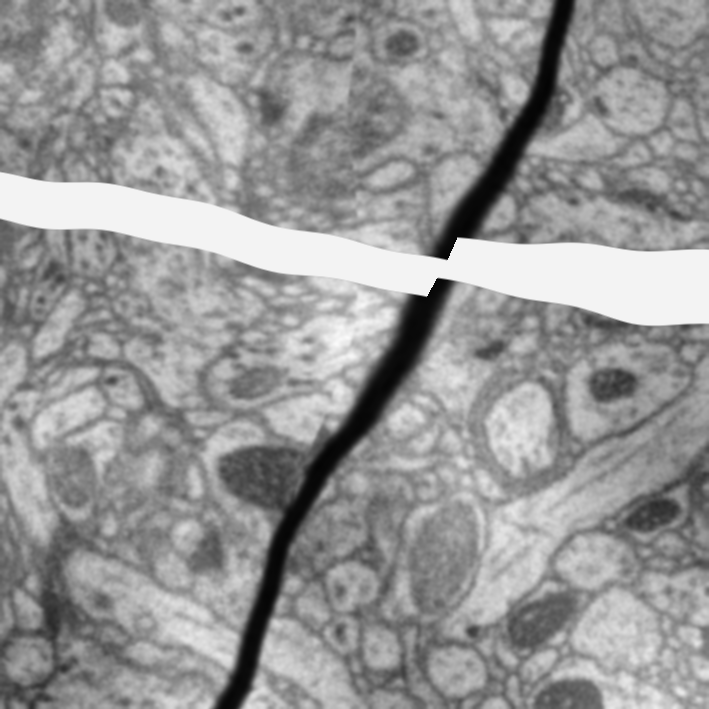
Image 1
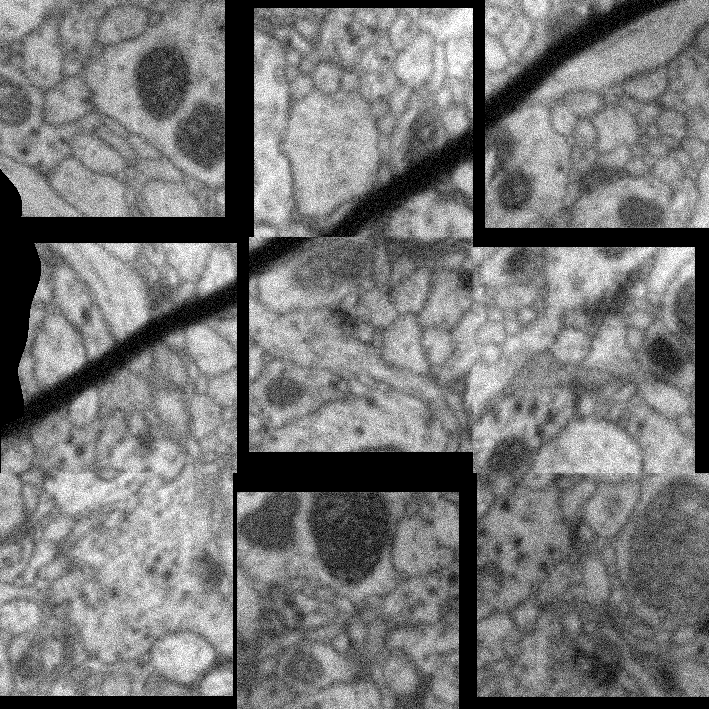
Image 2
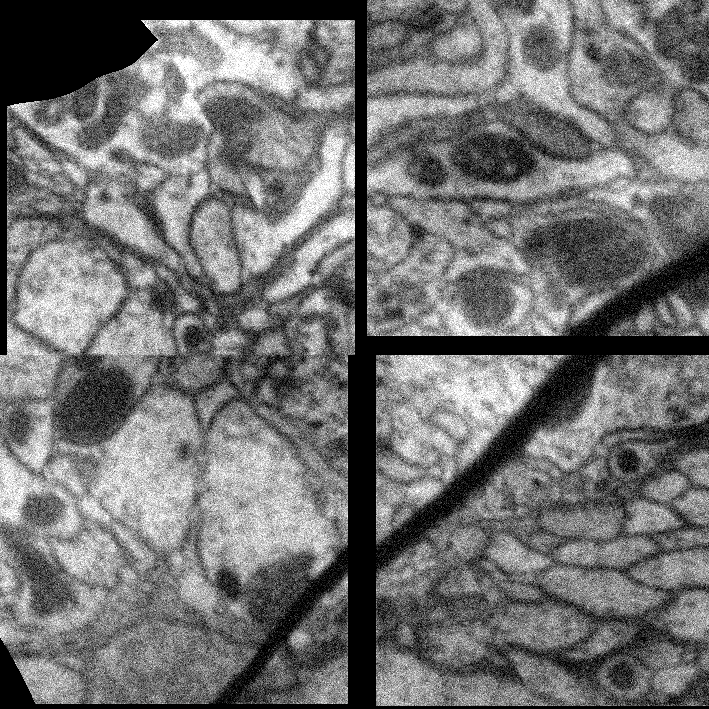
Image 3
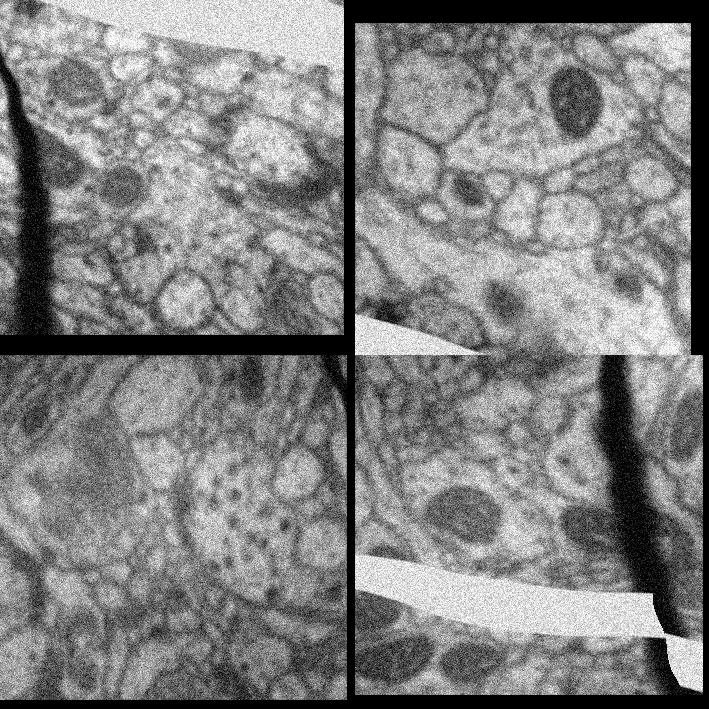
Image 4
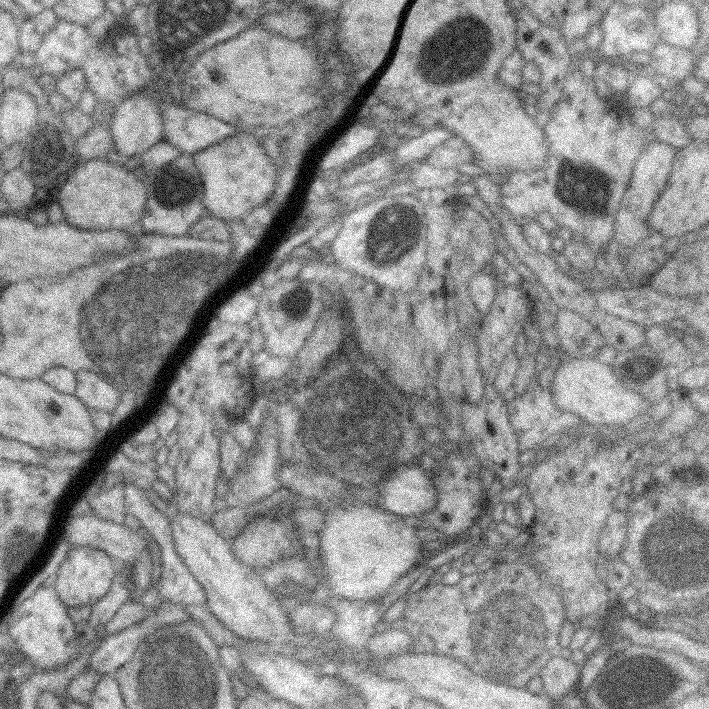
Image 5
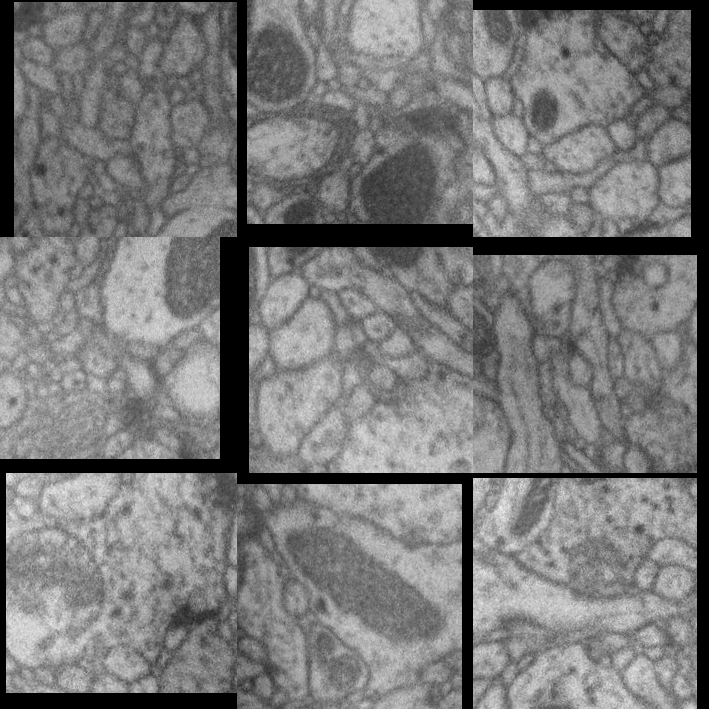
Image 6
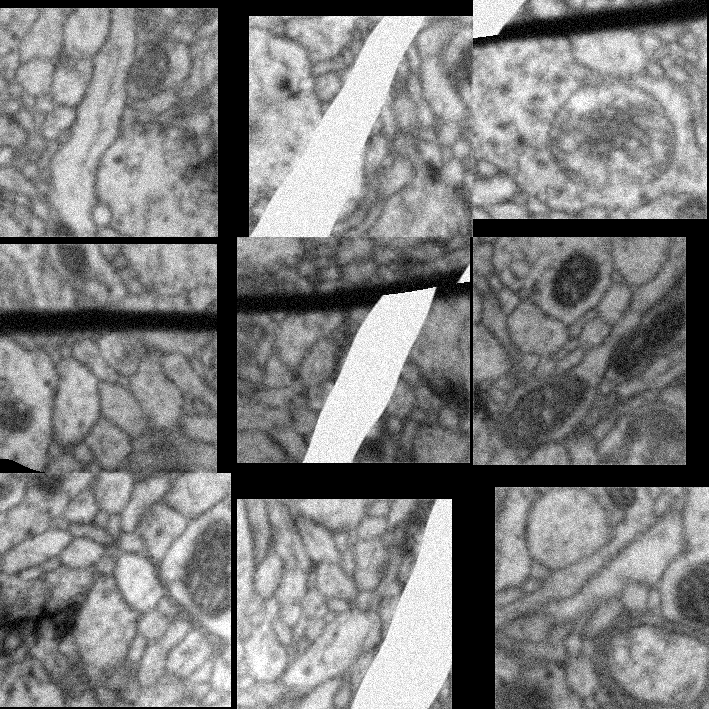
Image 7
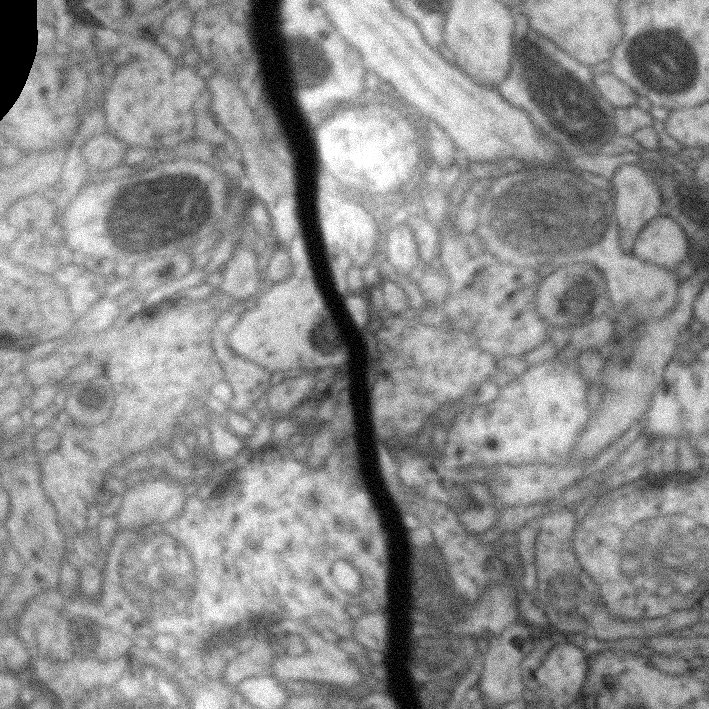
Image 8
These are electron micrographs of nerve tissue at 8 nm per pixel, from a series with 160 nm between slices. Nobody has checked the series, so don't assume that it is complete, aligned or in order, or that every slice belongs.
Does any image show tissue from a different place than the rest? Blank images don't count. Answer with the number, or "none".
3

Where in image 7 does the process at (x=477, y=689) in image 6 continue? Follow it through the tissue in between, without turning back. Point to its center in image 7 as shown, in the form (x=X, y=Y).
(x=117, y=405)

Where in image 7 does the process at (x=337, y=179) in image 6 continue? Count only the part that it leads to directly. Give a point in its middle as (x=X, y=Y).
(x=112, y=487)

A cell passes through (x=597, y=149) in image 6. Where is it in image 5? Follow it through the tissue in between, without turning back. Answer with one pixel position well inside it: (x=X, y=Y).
(x=103, y=196)

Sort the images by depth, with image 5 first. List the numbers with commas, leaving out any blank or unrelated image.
5, 4, 2, 1, 8, 7, 6

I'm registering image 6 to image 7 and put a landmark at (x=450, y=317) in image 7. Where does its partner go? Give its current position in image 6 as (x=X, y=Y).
(x=201, y=552)

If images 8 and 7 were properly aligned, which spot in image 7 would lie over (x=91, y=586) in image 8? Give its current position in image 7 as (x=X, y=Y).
(x=690, y=160)

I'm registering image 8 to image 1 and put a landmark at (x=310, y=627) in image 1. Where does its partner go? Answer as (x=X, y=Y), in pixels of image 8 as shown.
(x=614, y=343)

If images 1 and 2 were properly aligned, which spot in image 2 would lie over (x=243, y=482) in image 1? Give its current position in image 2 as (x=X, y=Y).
(x=340, y=557)

